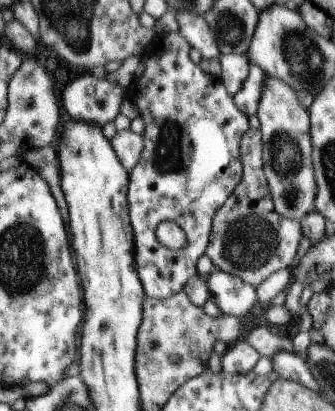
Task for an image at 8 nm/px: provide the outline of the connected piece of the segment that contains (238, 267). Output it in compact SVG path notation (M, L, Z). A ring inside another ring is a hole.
M249 129L241 141L241 156L245 169L242 181L226 205L214 217L213 235L210 236L210 245L206 250L206 254L211 257L213 265L222 271L226 271L226 273L241 277L255 288L260 287L273 273L278 273L282 269L291 270L294 259L296 259L296 253L298 253L298 247L300 247L300 239L304 234L300 221L286 219L278 213L277 206L274 205L273 191L270 189L270 183L265 172L263 152L262 131Z

